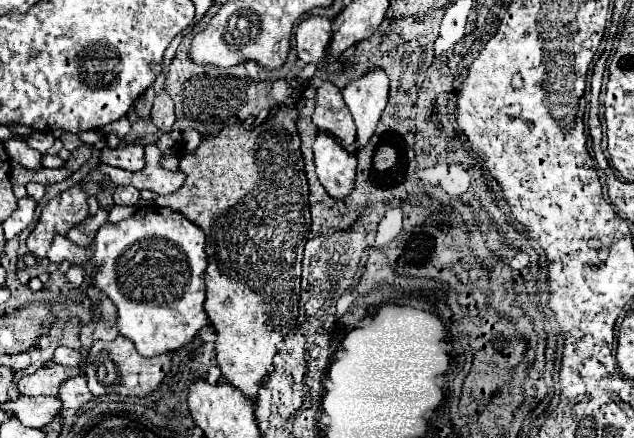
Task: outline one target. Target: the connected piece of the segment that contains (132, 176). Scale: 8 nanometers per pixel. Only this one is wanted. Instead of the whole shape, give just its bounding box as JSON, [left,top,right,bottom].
[100,143,184,195]

